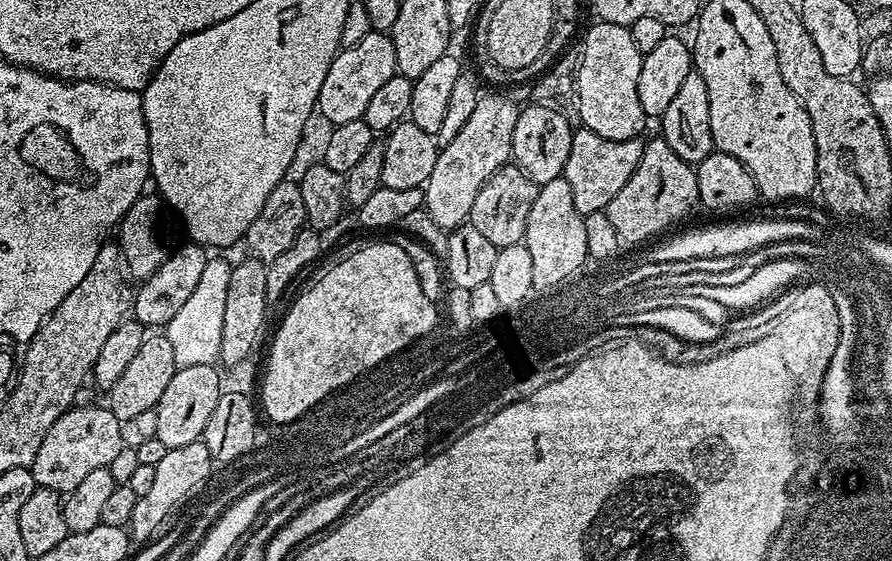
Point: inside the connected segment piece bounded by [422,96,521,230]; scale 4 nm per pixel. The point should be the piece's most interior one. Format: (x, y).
(483, 144)

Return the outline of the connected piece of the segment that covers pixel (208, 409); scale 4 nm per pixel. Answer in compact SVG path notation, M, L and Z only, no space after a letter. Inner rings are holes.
M216 364L176 369L174 378L170 378L162 398L158 398L155 406L158 414L158 434L155 443L161 444L161 449L190 446L203 437L206 422L210 422L210 417L214 414L214 406L218 406L218 398L222 391L219 370L221 371Z

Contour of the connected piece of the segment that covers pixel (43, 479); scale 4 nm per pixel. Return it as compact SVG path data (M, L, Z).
M80 402L67 408L62 418L58 418L58 422L50 426L46 438L42 438L38 455L34 457L31 470L37 488L67 494L74 490L74 486L79 486L92 471L107 468L110 462L114 462L118 450L125 447L120 421L114 418L112 411L103 403Z

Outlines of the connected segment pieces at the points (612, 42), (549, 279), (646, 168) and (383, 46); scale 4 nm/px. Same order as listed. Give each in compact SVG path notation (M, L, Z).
M595 22L582 36L582 62L578 66L578 103L583 127L594 130L598 138L634 140L641 135L646 117L638 98L638 74L644 57L630 38L630 27Z
M563 175L554 178L554 182L537 187L534 206L530 206L530 218L526 218L522 242L526 250L530 250L536 283L548 283L553 289L559 289L559 278L568 275L580 262L586 245L586 226L584 217L574 210L574 194L570 190L570 182L566 182Z
M656 138L645 143L642 162L638 162L634 174L630 174L626 186L622 186L618 194L614 194L606 211L614 230L618 230L621 241L628 245L640 244L648 239L651 241L667 233L671 224L678 223L697 204L698 182L695 167L678 158L678 154L670 150L664 139Z
M371 30L356 46L341 49L332 60L322 89L319 90L319 115L322 114L332 126L363 119L371 95L396 73L395 50L391 35Z

